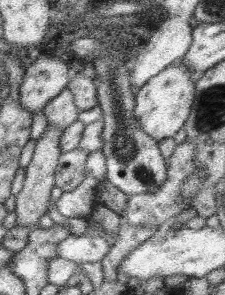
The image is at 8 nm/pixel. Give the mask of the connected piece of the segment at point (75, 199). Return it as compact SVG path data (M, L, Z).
M87 175L84 182L73 191L63 192L61 197L55 201L57 211L67 218L89 218L94 210L97 198L95 187L97 180L92 175Z

